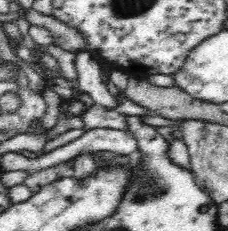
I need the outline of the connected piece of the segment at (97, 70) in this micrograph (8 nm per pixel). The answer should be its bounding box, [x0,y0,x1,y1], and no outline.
[75,51,118,109]

